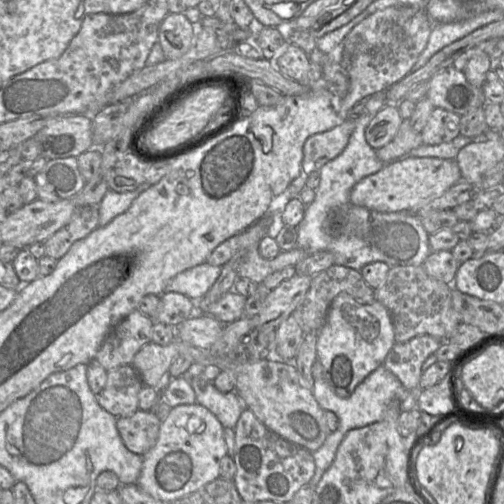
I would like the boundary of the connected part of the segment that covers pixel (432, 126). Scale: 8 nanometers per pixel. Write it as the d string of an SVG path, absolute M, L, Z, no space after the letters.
M435 108L421 135L424 145L440 145L451 142L460 135L461 116Z

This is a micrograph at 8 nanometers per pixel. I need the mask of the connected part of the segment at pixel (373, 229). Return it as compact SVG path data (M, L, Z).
M385 92L366 98L365 107L369 114L355 120L355 128L345 149L320 169L321 180L315 190L315 199L306 205L305 216L297 227L297 247L309 255L327 251L334 255L335 265L360 271L373 262L384 262L389 267L422 266L432 253L430 234L419 215L410 212L377 212L354 205L350 200L350 193L360 180L375 174L386 165L368 144L365 131L374 116L387 104Z

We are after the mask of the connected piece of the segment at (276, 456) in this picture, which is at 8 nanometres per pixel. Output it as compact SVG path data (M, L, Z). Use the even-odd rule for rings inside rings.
M250 409L243 410L234 432L234 483L242 501L289 503L301 487L309 484L315 473L312 452L286 441L269 430Z

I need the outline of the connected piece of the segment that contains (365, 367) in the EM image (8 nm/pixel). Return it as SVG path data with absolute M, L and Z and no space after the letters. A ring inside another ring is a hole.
M340 293L333 299L326 321L318 332L317 359L323 366L324 378L332 390L340 397L349 397L371 372L383 365L387 354L395 343L391 316L379 301L361 304L347 293Z

